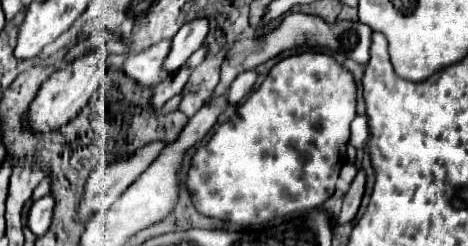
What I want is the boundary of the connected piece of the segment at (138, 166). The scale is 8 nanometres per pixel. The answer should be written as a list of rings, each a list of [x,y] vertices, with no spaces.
[[[154,142],[138,152],[130,154],[126,160],[112,160],[110,164],[102,166],[100,170],[94,170],[86,182],[84,200],[78,208],[78,220],[86,222],[92,210],[102,210],[112,206],[112,202],[128,190],[128,186],[152,164],[152,160],[162,152],[164,144]]]

